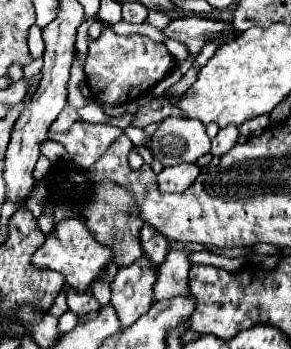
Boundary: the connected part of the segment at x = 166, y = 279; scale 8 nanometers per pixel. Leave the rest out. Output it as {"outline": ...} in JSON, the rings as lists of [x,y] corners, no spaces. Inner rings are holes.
{"outline":[[[169,251],[163,265],[159,267],[157,281],[153,285],[153,301],[169,299],[175,295],[187,297],[187,277],[189,277],[189,251]]]}

